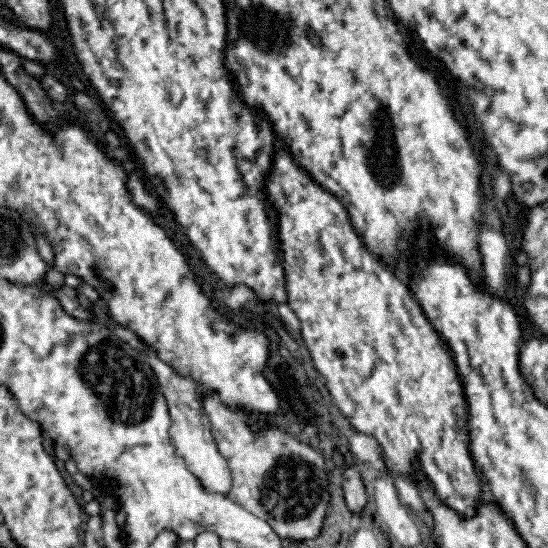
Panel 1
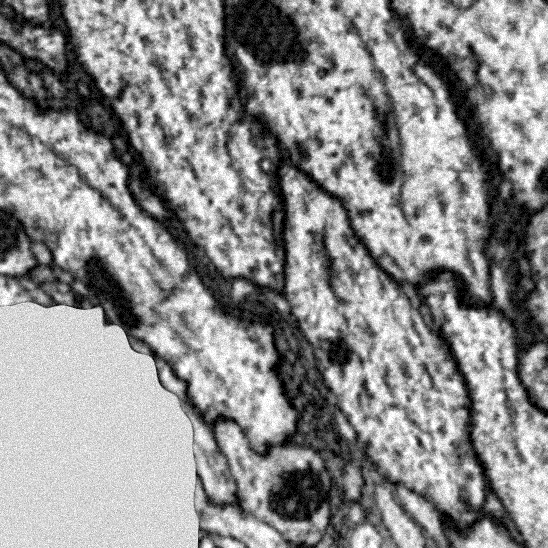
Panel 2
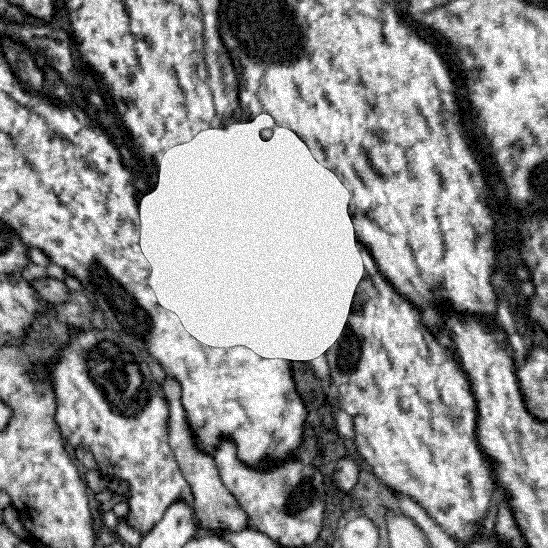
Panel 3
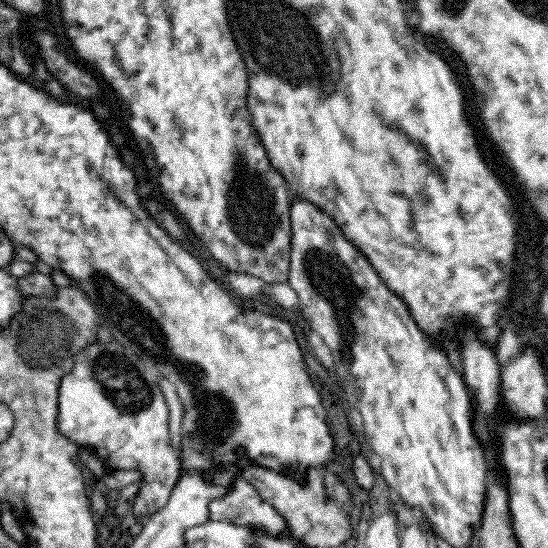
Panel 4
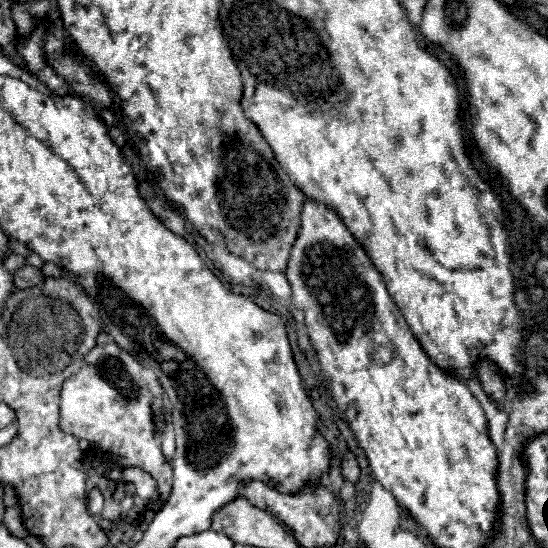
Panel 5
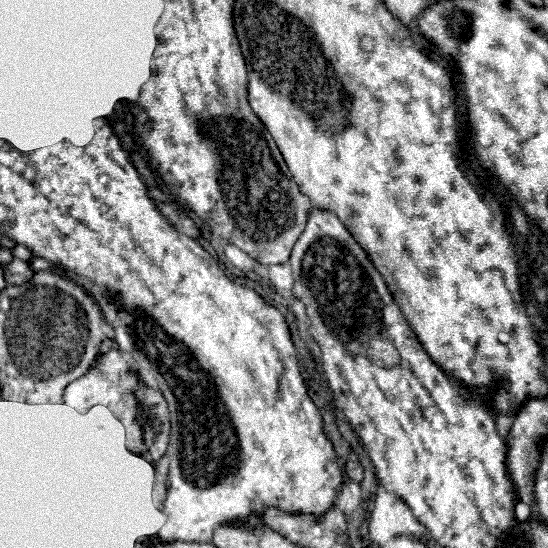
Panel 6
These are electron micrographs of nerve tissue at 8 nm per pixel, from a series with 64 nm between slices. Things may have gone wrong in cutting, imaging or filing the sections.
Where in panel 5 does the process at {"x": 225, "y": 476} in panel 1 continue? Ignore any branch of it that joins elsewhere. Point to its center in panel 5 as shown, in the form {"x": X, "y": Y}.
{"x": 247, "y": 525}

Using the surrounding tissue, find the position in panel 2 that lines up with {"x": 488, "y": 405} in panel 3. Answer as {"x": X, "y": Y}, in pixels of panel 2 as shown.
{"x": 486, "y": 403}

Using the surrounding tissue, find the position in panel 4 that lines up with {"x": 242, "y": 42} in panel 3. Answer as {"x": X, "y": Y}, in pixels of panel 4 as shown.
{"x": 253, "y": 44}

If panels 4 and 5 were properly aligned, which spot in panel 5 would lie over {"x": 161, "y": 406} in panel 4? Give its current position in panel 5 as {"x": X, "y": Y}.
{"x": 155, "y": 404}

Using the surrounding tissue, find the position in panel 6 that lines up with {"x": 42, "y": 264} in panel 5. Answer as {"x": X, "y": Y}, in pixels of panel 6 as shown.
{"x": 41, "y": 262}

